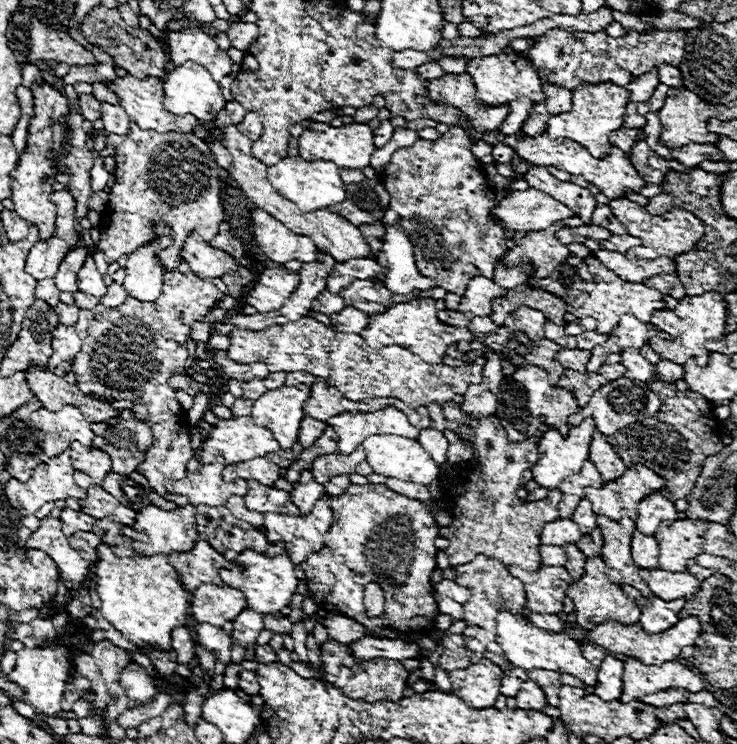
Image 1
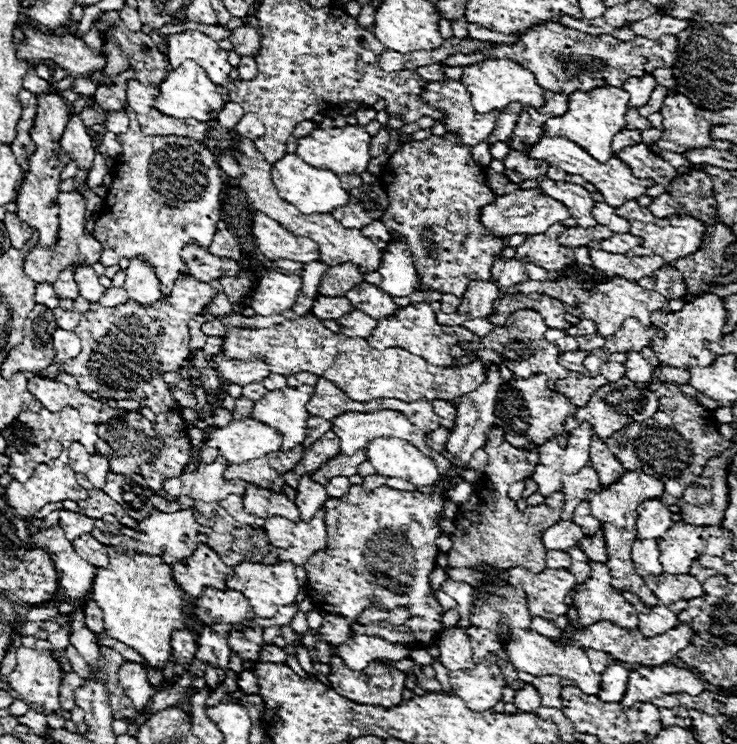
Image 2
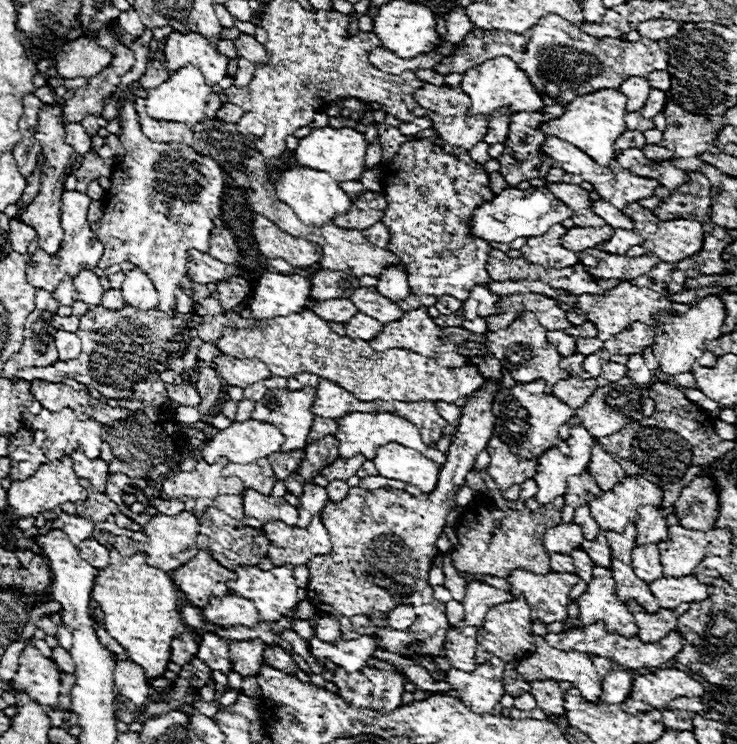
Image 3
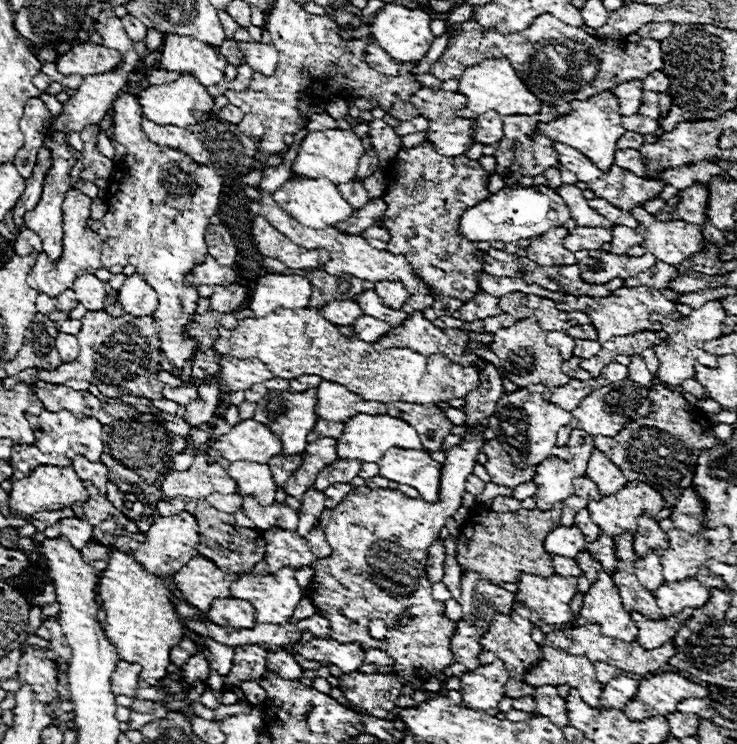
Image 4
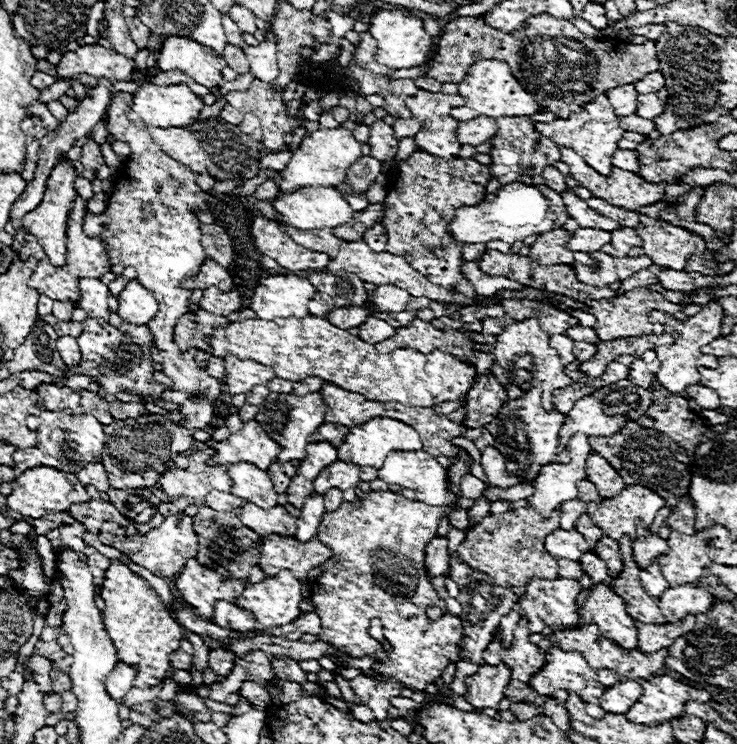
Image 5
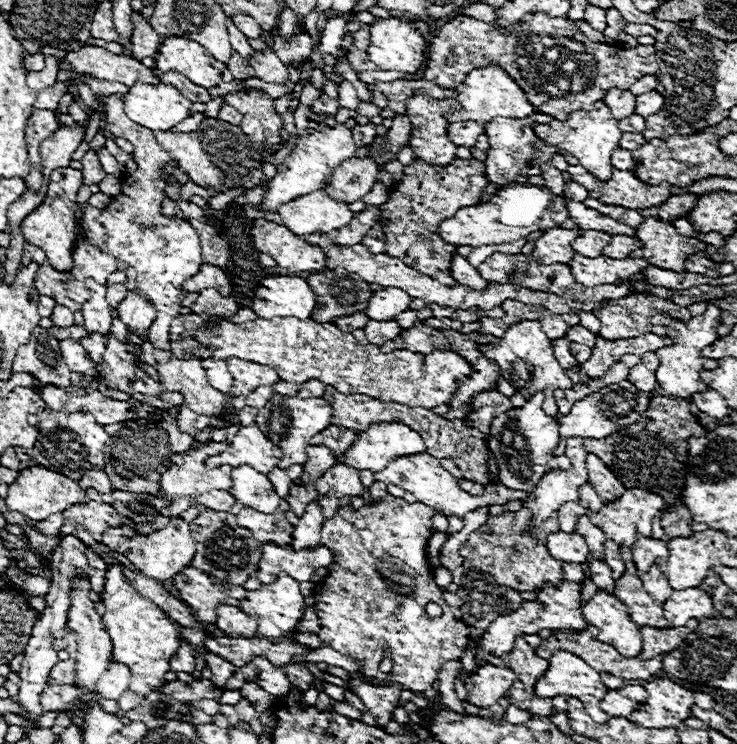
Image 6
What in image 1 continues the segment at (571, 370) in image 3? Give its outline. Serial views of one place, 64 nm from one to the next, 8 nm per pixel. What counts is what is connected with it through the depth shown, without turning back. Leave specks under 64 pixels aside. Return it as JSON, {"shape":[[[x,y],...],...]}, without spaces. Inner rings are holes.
{"shape":[[[560,350],[558,354],[558,360],[564,368],[572,368],[572,370],[586,370],[586,360],[590,358],[590,352],[584,352],[584,350]]]}

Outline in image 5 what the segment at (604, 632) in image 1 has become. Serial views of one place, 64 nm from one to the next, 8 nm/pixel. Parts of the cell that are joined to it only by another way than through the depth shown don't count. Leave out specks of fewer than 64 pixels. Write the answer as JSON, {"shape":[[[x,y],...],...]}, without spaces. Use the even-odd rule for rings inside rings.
{"shape":[[[588,624],[588,626],[580,626],[580,628],[572,628],[572,630],[564,630],[564,632],[554,632],[550,634],[548,638],[544,638],[540,644],[538,644],[538,650],[546,654],[546,642],[550,648],[564,648],[568,652],[580,652],[588,664],[592,668],[610,668],[614,670],[618,676],[624,676],[628,680],[636,680],[636,678],[650,678],[654,676],[662,666],[664,666],[664,658],[668,656],[668,650],[660,650],[660,652],[654,652],[654,654],[640,654],[638,650],[636,652],[624,652],[618,644],[612,644],[612,640],[604,640],[600,638],[600,632],[594,624]]]}

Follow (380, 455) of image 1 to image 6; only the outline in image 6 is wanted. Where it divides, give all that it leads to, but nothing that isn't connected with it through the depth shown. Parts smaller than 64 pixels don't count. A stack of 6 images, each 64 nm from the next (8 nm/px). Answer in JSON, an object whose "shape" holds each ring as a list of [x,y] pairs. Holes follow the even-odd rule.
{"shape":[[[420,454],[420,456],[402,456],[400,460],[392,460],[392,464],[388,464],[388,468],[384,468],[384,472],[378,472],[378,474],[374,474],[374,476],[376,476],[376,480],[380,480],[380,482],[384,482],[384,484],[396,484],[396,486],[400,486],[400,488],[404,488],[404,490],[416,494],[418,502],[422,502],[422,504],[426,504],[426,506],[438,510],[440,514],[444,514],[444,516],[456,514],[458,518],[462,518],[466,512],[476,510],[476,508],[480,508],[480,506],[506,504],[506,502],[510,502],[510,500],[522,500],[524,496],[528,496],[528,494],[524,494],[524,492],[512,492],[512,490],[508,490],[508,488],[500,488],[500,484],[490,484],[490,486],[488,486],[490,490],[486,488],[486,492],[484,492],[482,496],[472,496],[472,494],[464,492],[464,490],[456,484],[456,480],[452,478],[452,474],[440,466],[438,458],[432,458],[430,454]]]}

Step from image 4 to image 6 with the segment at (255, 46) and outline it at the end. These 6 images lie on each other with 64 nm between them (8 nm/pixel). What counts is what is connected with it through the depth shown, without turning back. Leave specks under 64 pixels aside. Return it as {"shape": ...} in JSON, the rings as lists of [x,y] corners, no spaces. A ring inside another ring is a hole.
{"shape":[[[268,48],[264,54],[258,56],[258,64],[250,64],[256,72],[256,78],[272,84],[288,84],[288,68],[278,60],[278,56]]]}

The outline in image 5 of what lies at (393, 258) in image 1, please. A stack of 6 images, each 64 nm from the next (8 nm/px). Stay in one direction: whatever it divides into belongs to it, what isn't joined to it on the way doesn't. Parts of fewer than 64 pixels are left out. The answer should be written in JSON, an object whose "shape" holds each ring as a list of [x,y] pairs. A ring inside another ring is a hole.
{"shape":[[[386,284],[386,286],[378,286],[374,292],[370,292],[370,300],[372,300],[372,304],[376,306],[378,312],[396,314],[396,312],[406,310],[410,296],[402,288]]]}

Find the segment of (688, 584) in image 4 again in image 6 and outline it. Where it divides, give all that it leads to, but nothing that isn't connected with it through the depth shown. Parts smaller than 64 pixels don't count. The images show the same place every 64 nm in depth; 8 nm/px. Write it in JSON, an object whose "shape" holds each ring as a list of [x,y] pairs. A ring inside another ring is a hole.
{"shape":[[[688,588],[684,592],[674,590],[670,600],[662,604],[662,610],[672,626],[684,626],[690,618],[714,618],[712,598],[700,588]]]}

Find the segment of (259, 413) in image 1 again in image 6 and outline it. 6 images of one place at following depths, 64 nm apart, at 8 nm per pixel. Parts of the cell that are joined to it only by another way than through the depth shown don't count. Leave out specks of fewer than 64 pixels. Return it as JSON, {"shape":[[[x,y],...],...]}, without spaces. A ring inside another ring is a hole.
{"shape":[[[274,394],[272,400],[256,416],[256,424],[284,452],[284,458],[280,460],[278,468],[290,468],[294,464],[300,464],[300,466],[306,464],[306,460],[308,460],[306,446],[310,444],[310,438],[320,434],[324,428],[328,428],[330,418],[332,418],[332,408],[324,398],[304,400],[298,396],[284,398],[284,396]]]}

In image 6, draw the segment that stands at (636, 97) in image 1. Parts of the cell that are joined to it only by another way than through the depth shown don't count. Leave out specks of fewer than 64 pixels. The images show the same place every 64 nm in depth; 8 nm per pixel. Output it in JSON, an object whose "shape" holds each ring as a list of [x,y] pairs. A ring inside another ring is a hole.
{"shape":[[[608,90],[602,98],[602,102],[610,108],[612,116],[616,120],[622,120],[622,118],[628,118],[634,114],[634,108],[636,108],[636,102],[634,102],[634,96],[628,92],[628,90]]]}

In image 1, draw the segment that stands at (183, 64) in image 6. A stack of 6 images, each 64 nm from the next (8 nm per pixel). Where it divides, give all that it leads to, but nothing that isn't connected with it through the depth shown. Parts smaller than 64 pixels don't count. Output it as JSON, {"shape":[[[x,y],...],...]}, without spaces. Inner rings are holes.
{"shape":[[[200,28],[168,32],[166,46],[168,46],[168,56],[176,68],[186,60],[192,60],[204,66],[216,82],[220,82],[224,76],[232,72],[232,60],[228,58],[226,50],[218,48],[218,44]]]}

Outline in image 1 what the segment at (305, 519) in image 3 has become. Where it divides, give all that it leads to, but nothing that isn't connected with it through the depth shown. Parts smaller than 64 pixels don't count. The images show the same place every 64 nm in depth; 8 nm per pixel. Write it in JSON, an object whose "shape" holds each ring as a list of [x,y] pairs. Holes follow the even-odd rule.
{"shape":[[[304,470],[300,472],[300,480],[294,484],[294,490],[290,492],[292,502],[300,508],[300,514],[310,514],[314,504],[324,496],[324,486],[316,484],[316,480],[312,480],[312,472]]]}

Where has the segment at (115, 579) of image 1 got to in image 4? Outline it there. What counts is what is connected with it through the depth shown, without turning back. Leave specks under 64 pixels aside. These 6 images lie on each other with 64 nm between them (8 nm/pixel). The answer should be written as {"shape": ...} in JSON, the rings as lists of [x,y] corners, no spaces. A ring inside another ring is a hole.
{"shape":[[[112,550],[110,564],[98,580],[96,594],[104,602],[104,610],[106,610],[104,632],[110,638],[110,642],[116,646],[120,660],[136,662],[142,666],[142,674],[138,678],[138,684],[142,688],[136,690],[136,698],[164,702],[168,692],[164,686],[156,686],[156,684],[162,678],[166,678],[168,674],[166,668],[170,664],[170,650],[184,638],[186,632],[184,624],[178,620],[178,614],[168,598],[164,580],[156,574],[146,572],[136,562],[134,556]],[[148,686],[156,686],[156,688],[148,688]]]}

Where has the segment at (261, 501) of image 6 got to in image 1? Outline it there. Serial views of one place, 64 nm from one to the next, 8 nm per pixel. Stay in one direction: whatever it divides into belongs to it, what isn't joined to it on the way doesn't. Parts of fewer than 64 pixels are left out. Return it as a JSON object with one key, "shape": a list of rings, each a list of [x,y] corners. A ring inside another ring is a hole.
{"shape":[[[256,458],[256,460],[246,460],[244,464],[226,466],[222,476],[226,482],[242,478],[242,480],[256,480],[258,484],[264,486],[274,486],[274,482],[280,478],[280,468],[276,468],[276,464],[268,462],[266,458]]]}

